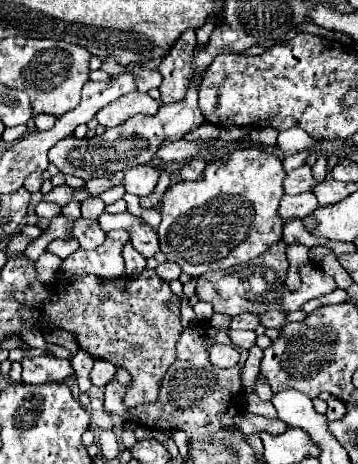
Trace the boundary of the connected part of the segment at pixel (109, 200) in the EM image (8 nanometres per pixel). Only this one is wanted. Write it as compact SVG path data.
M118 185L110 188L99 195L106 205L113 204L119 199L123 198L125 189L123 185Z

